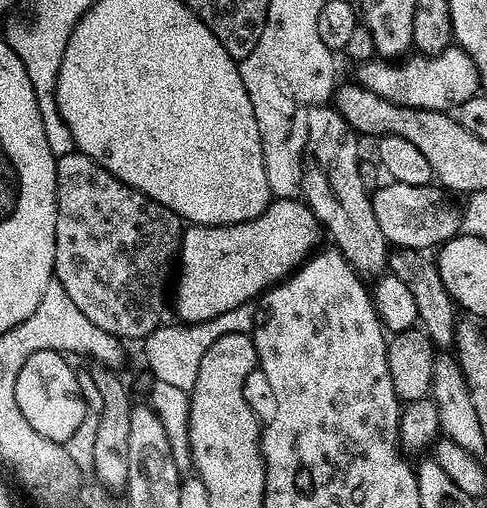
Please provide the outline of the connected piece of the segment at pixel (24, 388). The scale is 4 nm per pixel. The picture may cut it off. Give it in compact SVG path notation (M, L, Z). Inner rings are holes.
M42 349L33 354L17 377L16 396L17 405L21 406L25 414L25 422L50 440L67 441L81 425L81 420L89 412L87 404L82 398L81 389L73 378L63 380L63 372L59 369L60 353Z

